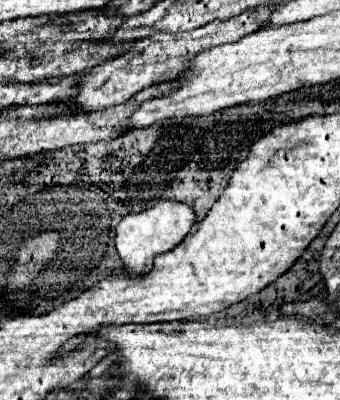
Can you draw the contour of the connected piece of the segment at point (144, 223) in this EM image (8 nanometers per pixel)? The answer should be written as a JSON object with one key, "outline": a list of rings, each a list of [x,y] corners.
{"outline":[[[161,200],[153,208],[147,208],[137,214],[127,214],[119,226],[117,226],[117,252],[127,268],[135,272],[135,276],[147,274],[153,268],[153,258],[161,252],[173,250],[191,230],[195,222],[195,212],[189,204],[173,202],[173,200]]]}

